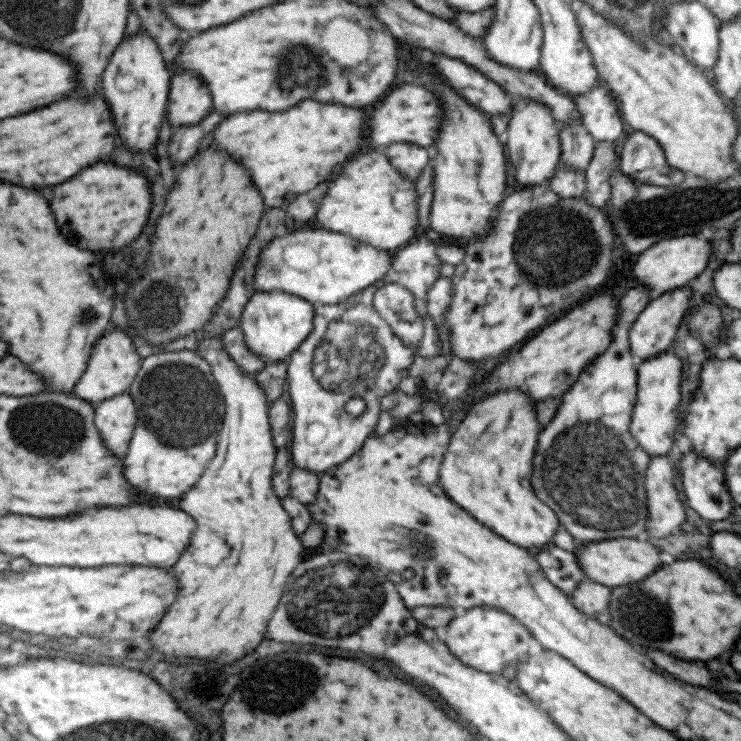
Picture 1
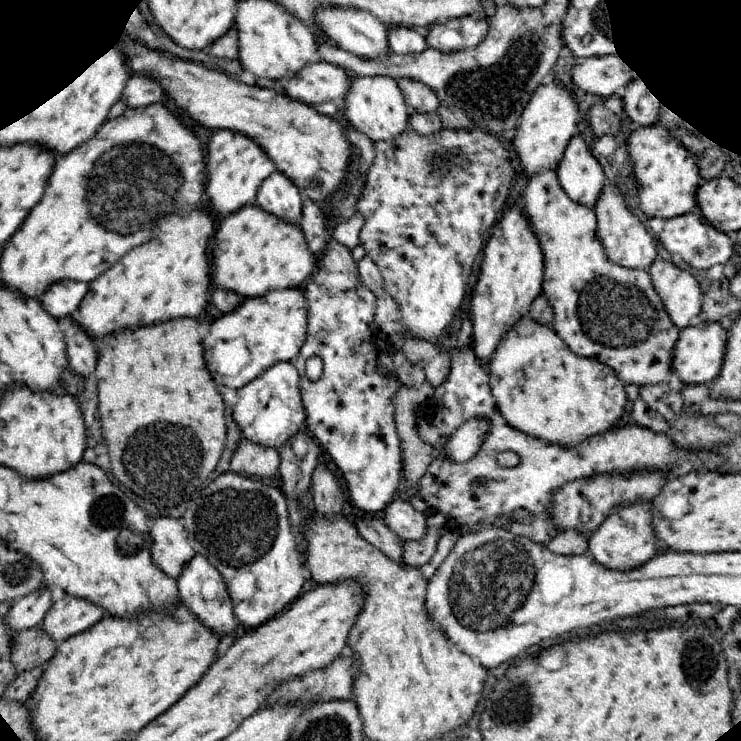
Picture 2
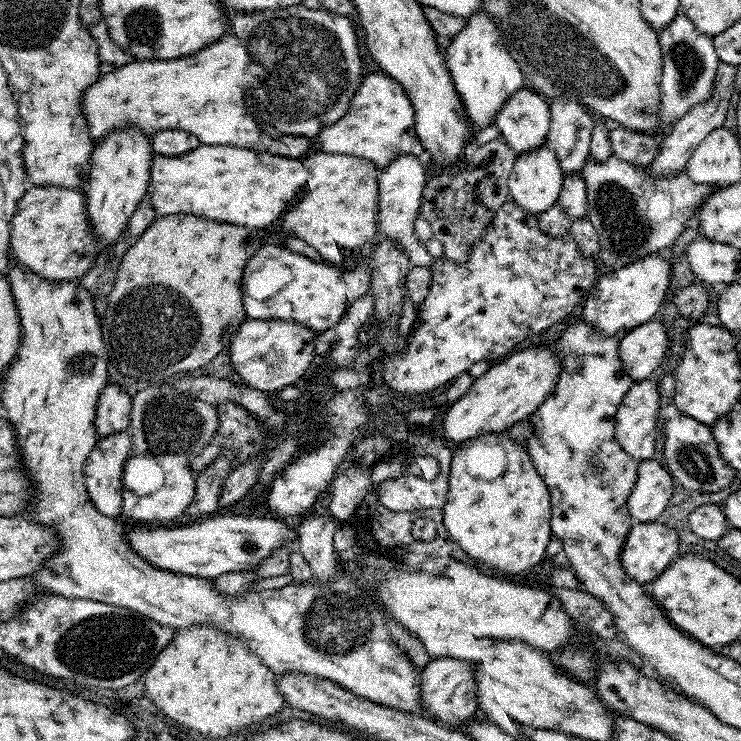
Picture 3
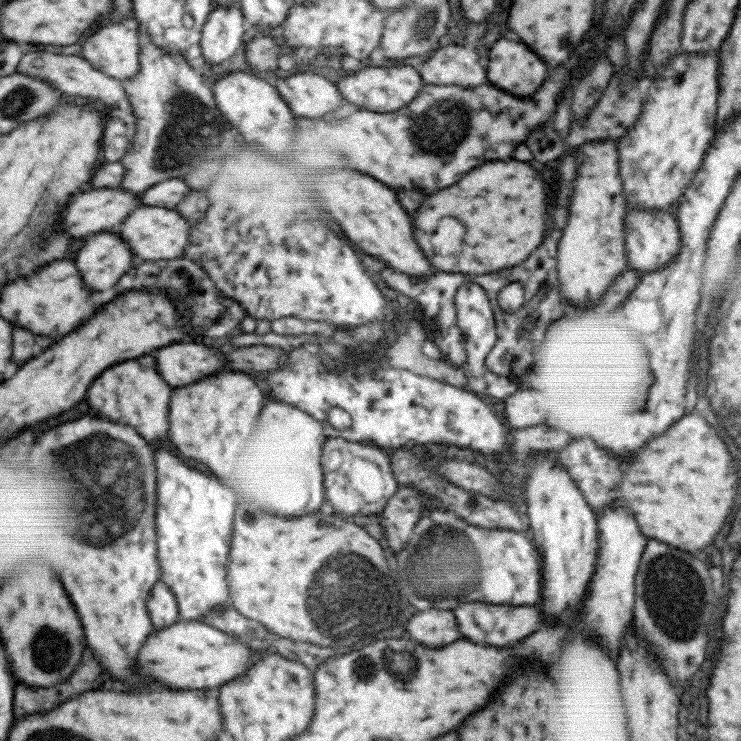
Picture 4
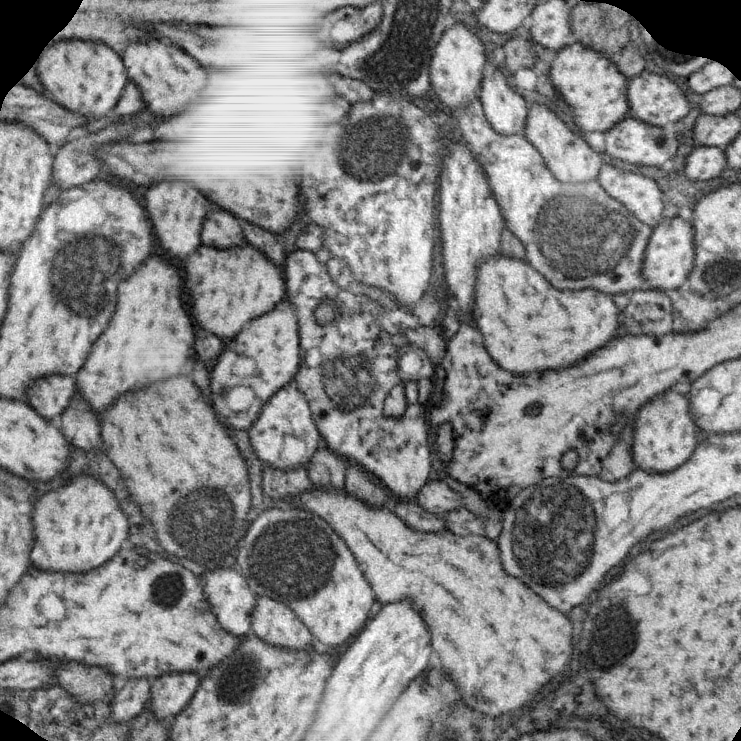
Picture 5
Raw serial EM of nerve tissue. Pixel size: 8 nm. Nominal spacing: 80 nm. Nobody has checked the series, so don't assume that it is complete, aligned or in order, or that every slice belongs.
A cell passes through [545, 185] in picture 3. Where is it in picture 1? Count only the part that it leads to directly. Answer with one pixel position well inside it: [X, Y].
[533, 140]

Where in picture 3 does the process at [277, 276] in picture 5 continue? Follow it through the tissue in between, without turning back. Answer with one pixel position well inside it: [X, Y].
[337, 196]

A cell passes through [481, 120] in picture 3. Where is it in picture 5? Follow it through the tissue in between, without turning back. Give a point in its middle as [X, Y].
[171, 81]

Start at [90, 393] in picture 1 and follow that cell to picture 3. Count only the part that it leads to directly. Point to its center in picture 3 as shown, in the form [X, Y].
[114, 409]

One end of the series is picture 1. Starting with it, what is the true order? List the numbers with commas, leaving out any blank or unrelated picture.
1, 5, 2, 4, 3

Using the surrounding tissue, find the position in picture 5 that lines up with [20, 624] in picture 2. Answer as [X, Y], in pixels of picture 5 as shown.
[120, 724]

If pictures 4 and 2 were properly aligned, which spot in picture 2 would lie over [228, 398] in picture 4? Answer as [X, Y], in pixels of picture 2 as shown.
[277, 259]

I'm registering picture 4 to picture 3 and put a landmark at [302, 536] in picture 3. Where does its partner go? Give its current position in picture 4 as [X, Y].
[534, 419]

